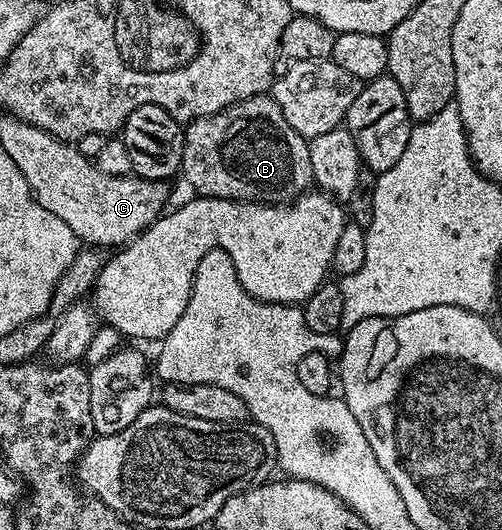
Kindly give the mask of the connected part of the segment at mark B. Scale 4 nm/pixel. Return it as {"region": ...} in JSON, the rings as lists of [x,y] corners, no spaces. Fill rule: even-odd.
{"region":[[[258,94],[243,102],[232,104],[207,118],[198,118],[185,127],[184,156],[181,177],[186,177],[195,195],[203,198],[223,198],[229,202],[268,202],[285,204],[303,197],[314,186],[312,156],[307,139],[300,137],[284,120],[284,112],[273,97]]]}

